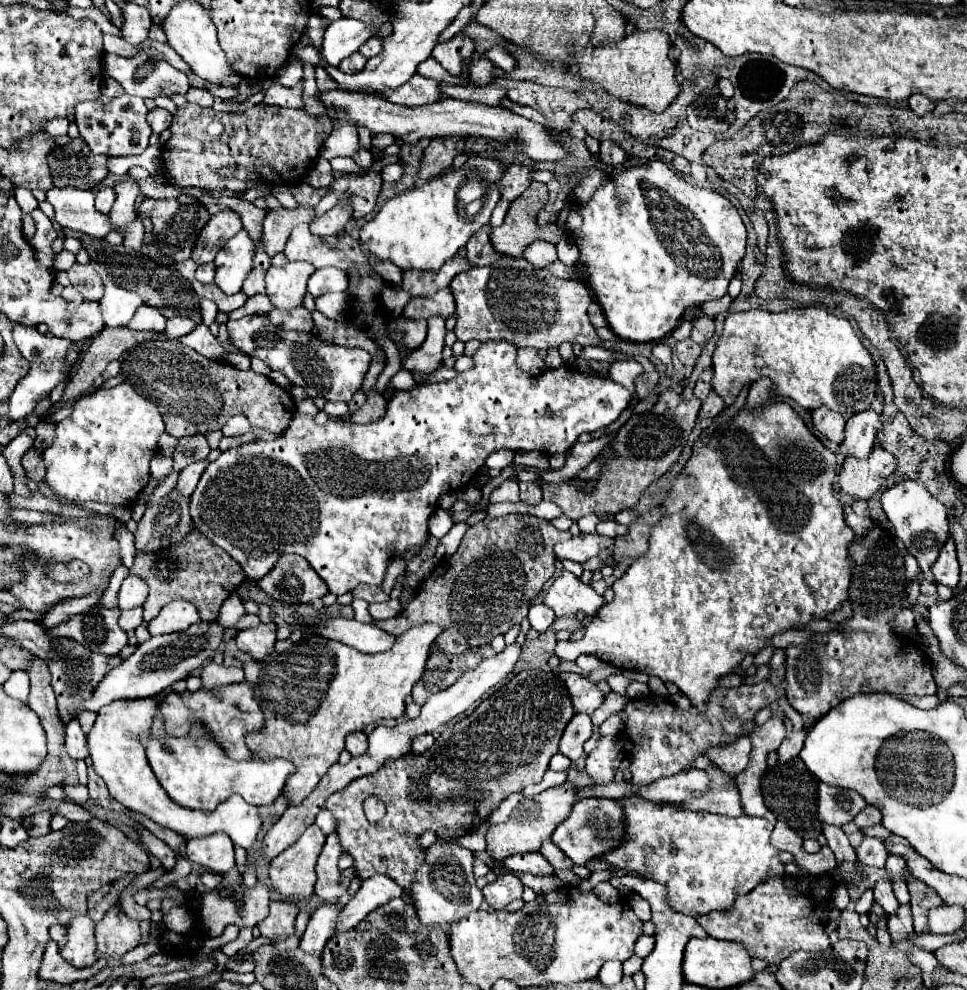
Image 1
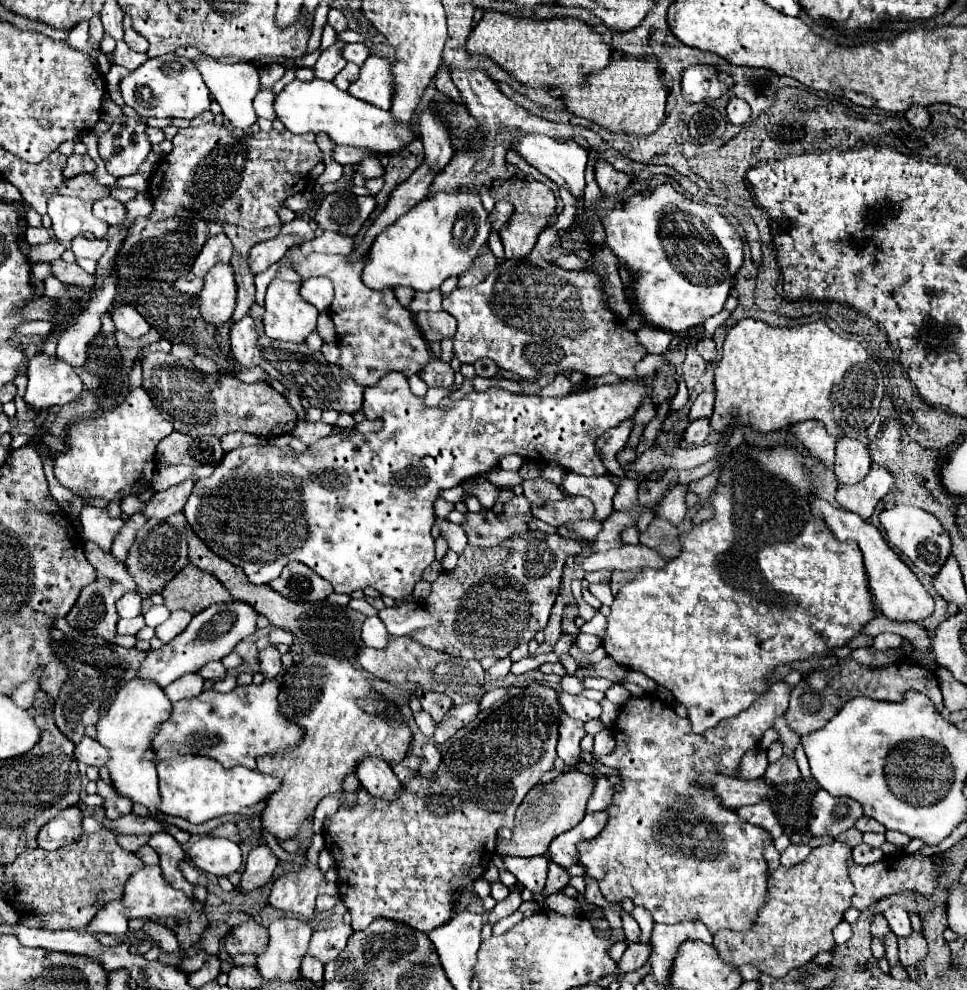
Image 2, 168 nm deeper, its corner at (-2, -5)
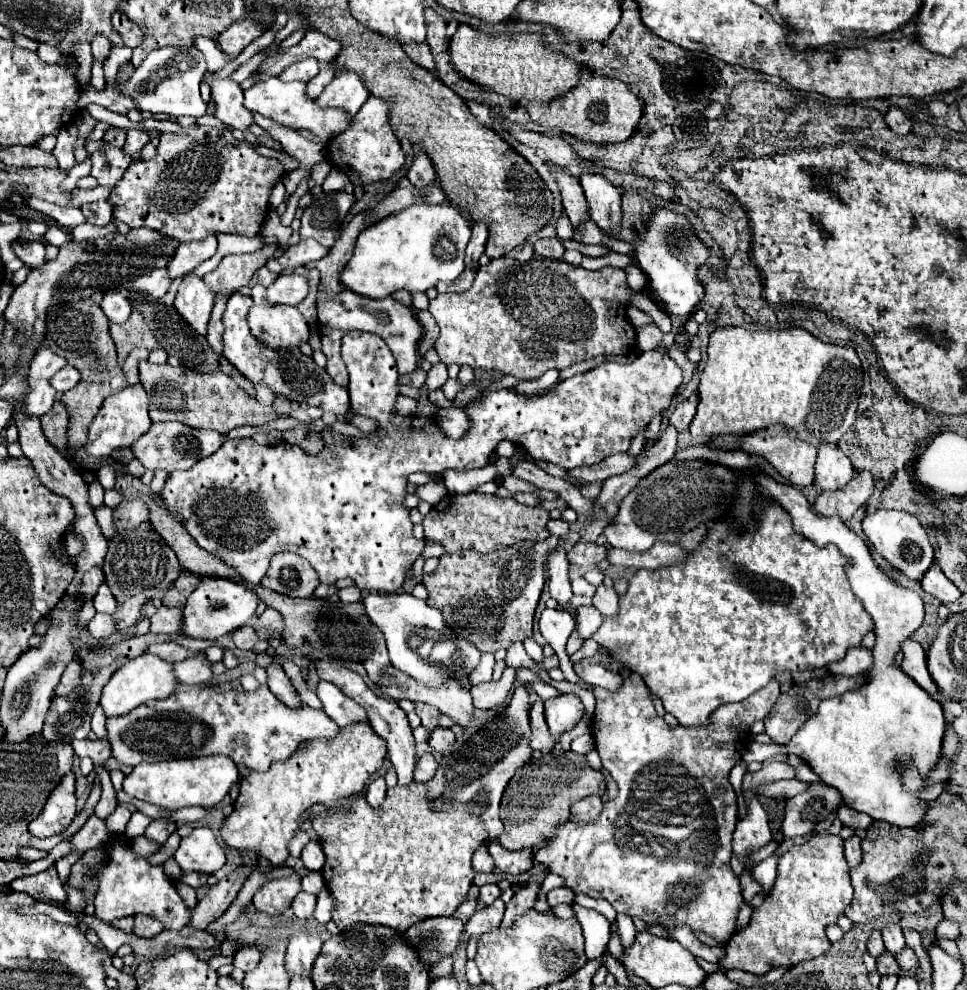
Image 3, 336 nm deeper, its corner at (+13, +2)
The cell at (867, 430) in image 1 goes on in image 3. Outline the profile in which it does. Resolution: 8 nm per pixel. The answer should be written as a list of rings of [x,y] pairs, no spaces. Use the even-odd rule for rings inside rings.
[[[826,444],[818,448],[816,478],[814,478],[816,486],[820,486],[824,492],[834,492],[844,488],[846,482],[852,480],[852,476],[854,476],[854,468],[844,452],[840,452],[834,444]]]

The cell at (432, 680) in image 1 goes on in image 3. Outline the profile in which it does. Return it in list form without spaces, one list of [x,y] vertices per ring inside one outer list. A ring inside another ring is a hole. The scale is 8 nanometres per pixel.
[[[416,704],[416,714],[422,718],[422,726],[428,728],[428,732],[432,732],[438,726],[438,710],[434,706],[428,704]]]

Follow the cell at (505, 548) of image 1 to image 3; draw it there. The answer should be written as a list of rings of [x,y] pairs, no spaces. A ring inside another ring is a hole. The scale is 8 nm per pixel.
[[[550,536],[546,542],[518,542],[512,548],[500,548],[490,554],[476,554],[474,550],[460,550],[452,554],[442,554],[434,574],[424,576],[424,586],[428,590],[428,606],[438,608],[444,614],[446,624],[458,634],[466,636],[480,652],[496,652],[500,648],[510,648],[514,642],[524,642],[532,636],[534,612],[546,582],[544,564],[552,550],[556,550],[558,538]]]

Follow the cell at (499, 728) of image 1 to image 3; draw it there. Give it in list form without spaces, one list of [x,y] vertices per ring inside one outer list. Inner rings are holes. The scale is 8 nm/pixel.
[[[518,686],[506,710],[496,714],[490,724],[482,726],[482,730],[474,734],[460,752],[442,756],[432,782],[412,782],[408,788],[388,788],[382,810],[368,806],[362,796],[354,796],[348,810],[338,810],[334,818],[332,814],[324,814],[312,820],[312,828],[320,836],[320,846],[326,854],[322,876],[336,898],[336,912],[332,920],[340,930],[352,924],[376,924],[404,932],[408,926],[424,918],[452,916],[454,910],[466,900],[468,888],[474,880],[470,860],[486,840],[502,834],[504,828],[498,816],[502,792],[512,774],[532,756],[532,748],[528,746],[528,708],[528,690]]]

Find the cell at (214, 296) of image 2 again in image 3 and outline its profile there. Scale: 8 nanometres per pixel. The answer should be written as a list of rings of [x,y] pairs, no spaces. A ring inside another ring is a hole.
[[[186,276],[186,280],[180,284],[174,306],[184,322],[196,330],[196,334],[206,334],[214,296],[200,276]]]

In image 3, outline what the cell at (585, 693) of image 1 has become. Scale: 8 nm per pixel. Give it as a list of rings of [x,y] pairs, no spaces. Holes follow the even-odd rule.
[[[560,694],[544,702],[546,724],[552,738],[560,738],[564,732],[572,730],[584,716],[584,706],[576,694]]]

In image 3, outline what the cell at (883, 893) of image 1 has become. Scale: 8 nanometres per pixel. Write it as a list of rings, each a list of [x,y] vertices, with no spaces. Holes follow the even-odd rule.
[[[886,924],[886,926],[882,928],[882,938],[884,938],[886,950],[888,950],[892,956],[898,956],[900,950],[904,950],[904,946],[906,946],[904,934],[902,934],[900,926],[896,926],[896,924]]]

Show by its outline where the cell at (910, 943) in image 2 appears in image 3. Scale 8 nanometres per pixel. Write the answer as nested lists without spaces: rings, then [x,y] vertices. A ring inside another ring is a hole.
[[[908,946],[902,950],[902,954],[896,960],[898,960],[898,964],[900,964],[902,970],[916,970],[918,968],[918,958],[912,952],[912,948],[908,948]]]

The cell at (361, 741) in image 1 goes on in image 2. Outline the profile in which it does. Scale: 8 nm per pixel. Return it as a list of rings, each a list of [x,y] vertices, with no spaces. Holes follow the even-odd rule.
[[[363,757],[363,761],[359,761],[355,769],[355,775],[359,777],[361,785],[375,797],[391,801],[401,791],[399,779],[391,771],[391,767],[379,757]]]

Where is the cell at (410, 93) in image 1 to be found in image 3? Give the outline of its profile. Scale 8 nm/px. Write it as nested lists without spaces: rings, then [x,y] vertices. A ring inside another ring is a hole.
[[[420,152],[420,154],[414,158],[414,162],[412,162],[406,178],[408,178],[416,188],[428,188],[430,182],[436,182],[434,166],[432,166],[430,158],[428,158],[424,152]]]

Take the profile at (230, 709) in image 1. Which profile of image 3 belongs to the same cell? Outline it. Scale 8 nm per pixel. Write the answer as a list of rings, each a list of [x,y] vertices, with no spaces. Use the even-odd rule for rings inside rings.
[[[200,686],[188,692],[176,692],[166,700],[146,702],[120,718],[108,718],[106,730],[112,756],[120,764],[138,766],[140,762],[226,754],[236,762],[242,776],[248,772],[266,772],[272,762],[288,758],[302,740],[334,738],[334,734],[342,730],[324,710],[310,706],[298,710],[282,706],[280,710],[278,706],[282,706],[282,702],[266,686],[260,686],[256,692],[214,692],[208,686]]]

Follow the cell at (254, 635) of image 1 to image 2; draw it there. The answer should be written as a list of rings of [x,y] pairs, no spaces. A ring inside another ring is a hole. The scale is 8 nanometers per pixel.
[[[267,645],[265,649],[259,651],[259,667],[265,679],[275,679],[283,667],[281,667],[281,653],[277,651],[275,645]]]

